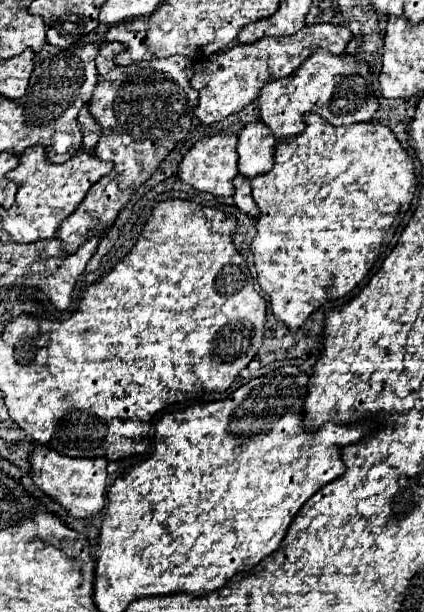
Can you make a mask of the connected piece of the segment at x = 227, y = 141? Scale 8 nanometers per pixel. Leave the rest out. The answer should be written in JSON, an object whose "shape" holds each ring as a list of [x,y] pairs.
{"shape":[[[217,134],[199,140],[181,160],[179,164],[179,178],[203,192],[213,196],[233,196],[233,178],[239,174],[237,170],[237,136],[235,134]]]}

